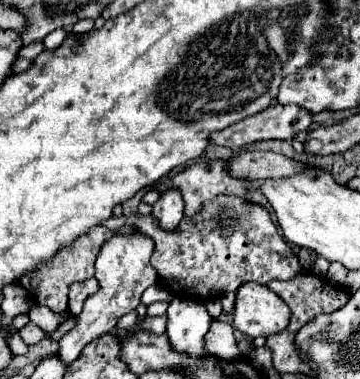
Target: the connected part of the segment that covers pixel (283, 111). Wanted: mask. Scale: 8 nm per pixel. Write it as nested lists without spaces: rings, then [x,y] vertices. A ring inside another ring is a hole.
[[[273,105],[267,107],[265,111],[253,115],[253,117],[245,117],[217,133],[209,135],[209,143],[211,145],[223,145],[229,149],[241,149],[245,145],[257,143],[257,141],[267,141],[267,139],[293,139],[297,133],[307,131],[307,127],[311,125],[311,113],[307,109],[301,109],[297,105]]]

